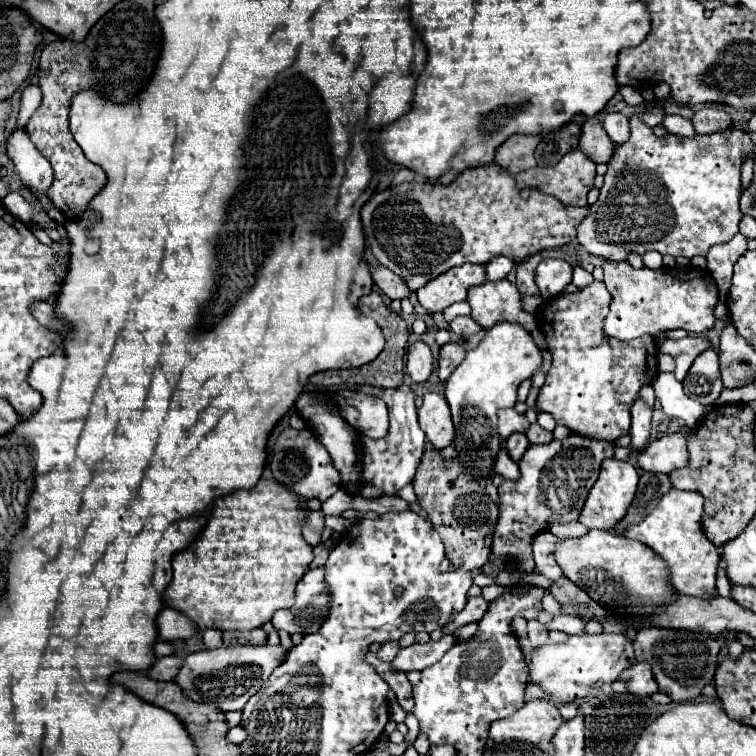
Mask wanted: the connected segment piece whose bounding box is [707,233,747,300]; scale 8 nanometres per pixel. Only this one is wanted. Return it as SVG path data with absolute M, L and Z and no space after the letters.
M737 233L731 241L715 245L707 253L707 271L715 279L719 290L720 300L726 300L731 287L731 275L735 261L747 251L747 239Z

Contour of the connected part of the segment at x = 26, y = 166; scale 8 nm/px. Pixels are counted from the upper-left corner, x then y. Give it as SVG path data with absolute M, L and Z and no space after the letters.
M25 129L13 131L11 139L7 141L7 153L15 163L15 173L19 175L21 183L31 189L31 193L39 199L39 203L52 220L64 224L65 217L47 197L47 189L51 187L53 181L51 163L35 149Z

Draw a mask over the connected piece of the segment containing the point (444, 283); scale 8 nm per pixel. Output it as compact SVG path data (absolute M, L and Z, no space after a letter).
M467 263L449 269L443 275L429 281L425 287L417 291L417 299L429 313L439 313L457 301L465 301L467 289L471 285L481 285L485 281L487 281L485 265Z

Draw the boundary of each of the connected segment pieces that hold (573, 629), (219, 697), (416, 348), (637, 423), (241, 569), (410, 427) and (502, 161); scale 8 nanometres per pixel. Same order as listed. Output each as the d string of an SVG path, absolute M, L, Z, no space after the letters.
M557 615L549 623L545 623L545 627L549 631L557 629L557 631L563 631L567 635L581 635L585 621L581 621L581 617L577 617L577 615Z
M223 645L217 649L197 651L183 659L183 665L179 669L179 677L175 677L175 683L181 687L185 697L189 697L195 703L215 705L217 709L223 709L223 713L241 711L243 705L249 701L249 697L261 689L261 685L267 681L273 669L283 663L285 655L287 651L281 645L277 647L271 647L271 645L225 647Z
M415 341L407 351L407 373L415 383L425 383L433 371L433 355L427 343Z
M639 397L635 401L635 405L631 407L631 447L641 451L647 443L649 443L649 435L651 435L651 407L645 405L645 401Z
M261 479L253 489L239 489L233 491L229 495L221 495L219 499L213 501L213 511L209 521L205 523L205 527L199 531L199 535L195 537L195 541L173 555L173 581L167 585L165 595L163 595L163 603L179 613L183 613L185 617L189 617L199 631L203 629L219 629L219 631L251 631L261 627L263 623L271 621L273 613L277 609L287 609L293 605L293 597L295 597L295 585L301 581L301 577L309 571L309 563L313 559L313 547L303 539L301 535L301 527L299 527L299 519L301 519L301 509L299 509L299 497L295 493L289 493L289 489L285 489L283 485L279 485L273 479Z
M397 387L391 389L391 419L389 431L381 439L361 437L361 485L375 487L381 491L381 497L397 497L399 489L413 481L417 465L423 457L425 449L425 433L417 423L417 407L415 407L415 393L411 387Z
M513 135L497 149L495 161L499 161L499 165L511 171L513 175L523 173L527 169L535 169L537 161L533 157L533 151L537 143L537 135Z

